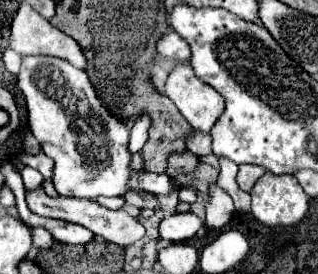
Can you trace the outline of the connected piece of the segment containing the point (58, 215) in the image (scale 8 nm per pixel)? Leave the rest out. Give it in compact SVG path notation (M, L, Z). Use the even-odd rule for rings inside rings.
M41 187L27 191L27 205L33 213L41 217L53 217L53 219L63 219L69 223L83 225L85 229L93 231L97 237L103 237L109 243L115 243L119 247L129 247L137 243L139 239L145 237L145 227L137 221L137 217L131 217L127 211L111 211L95 201L81 201L81 199L71 199L71 197L49 197Z

